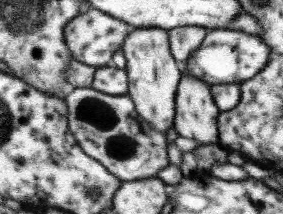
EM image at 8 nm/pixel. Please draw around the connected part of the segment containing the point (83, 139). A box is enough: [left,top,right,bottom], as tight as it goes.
[63,88,168,181]

